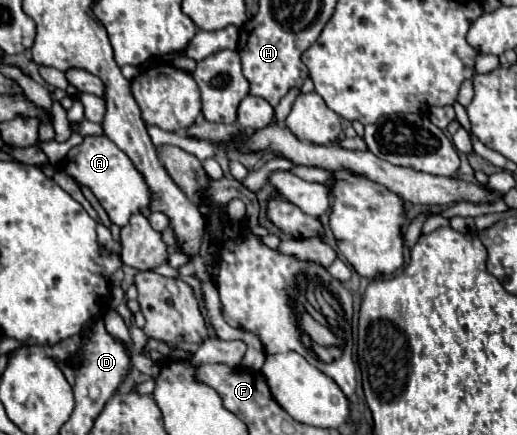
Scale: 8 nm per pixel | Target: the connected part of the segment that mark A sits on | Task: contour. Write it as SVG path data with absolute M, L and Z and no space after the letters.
M87 135L87 137L83 137L83 143L75 145L67 153L65 171L79 185L87 185L95 193L95 197L99 199L99 203L107 211L109 219L113 223L117 223L119 227L127 225L131 215L141 213L143 207L151 209L153 195L151 195L151 189L147 187L145 177L137 171L133 161L105 135L97 135L97 137Z

